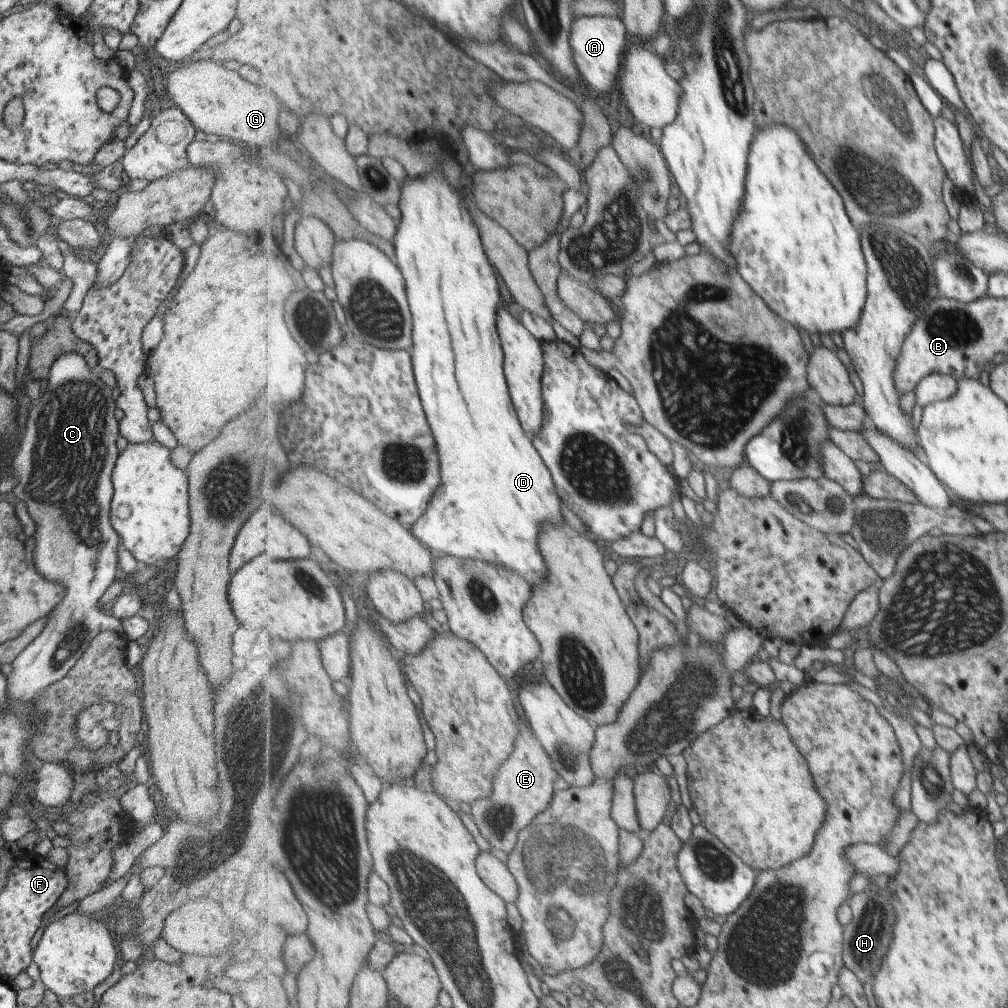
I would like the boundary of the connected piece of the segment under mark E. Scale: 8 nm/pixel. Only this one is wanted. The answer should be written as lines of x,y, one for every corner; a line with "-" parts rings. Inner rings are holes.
521,714
518,716
518,734
520,736
516,740
515,752
509,754
509,760
497,766
497,772
493,776
492,793
471,805
471,814
481,836
491,847
508,855
517,850
520,834
550,807
557,792
555,782
559,778
559,772
555,770
549,753
545,752
539,737
531,729
529,720

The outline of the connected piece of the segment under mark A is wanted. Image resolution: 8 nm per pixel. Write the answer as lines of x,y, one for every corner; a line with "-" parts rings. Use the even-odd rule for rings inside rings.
607,15
575,17
570,30
570,43
574,59
583,80
599,94
611,92
613,88
617,88
622,58
629,47
628,37
629,32
625,23
618,17

